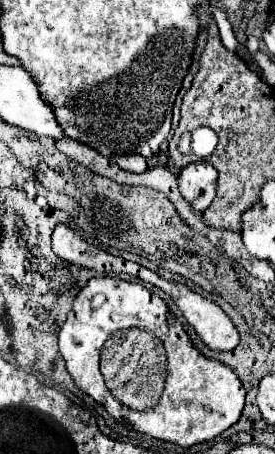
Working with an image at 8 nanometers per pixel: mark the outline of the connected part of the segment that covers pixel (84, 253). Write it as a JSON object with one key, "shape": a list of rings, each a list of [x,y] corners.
{"shape":[[[59,225],[53,231],[53,253],[67,263],[87,267],[93,271],[95,269],[99,271],[99,265],[103,263],[101,257],[111,259],[111,255],[105,255],[105,251],[91,247],[89,243],[85,243],[77,233],[73,233],[65,225]]]}

